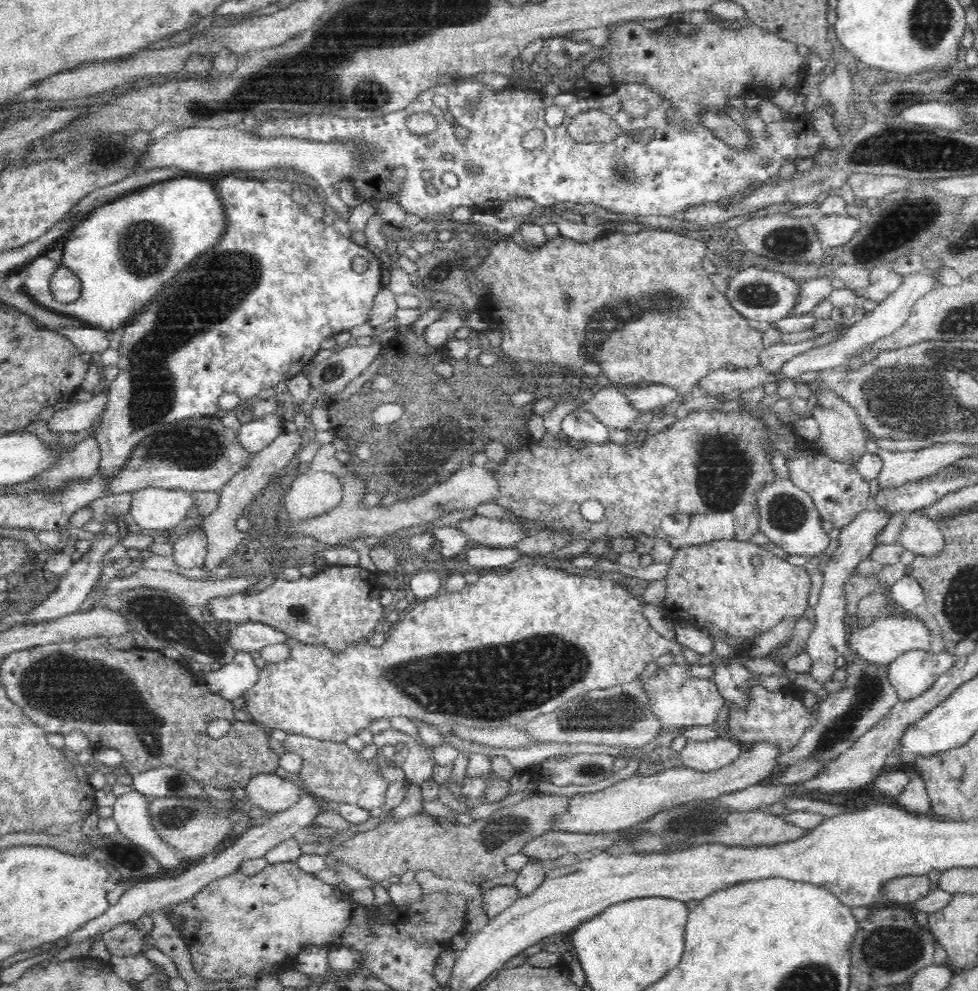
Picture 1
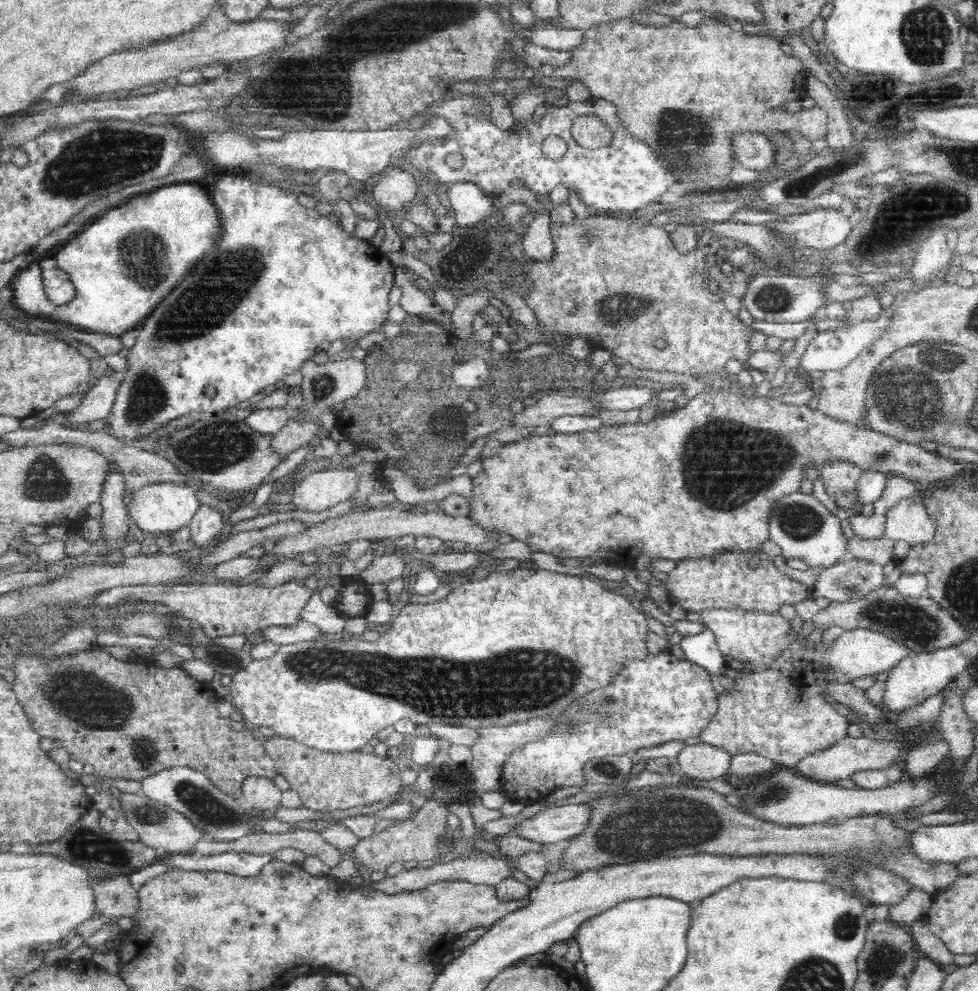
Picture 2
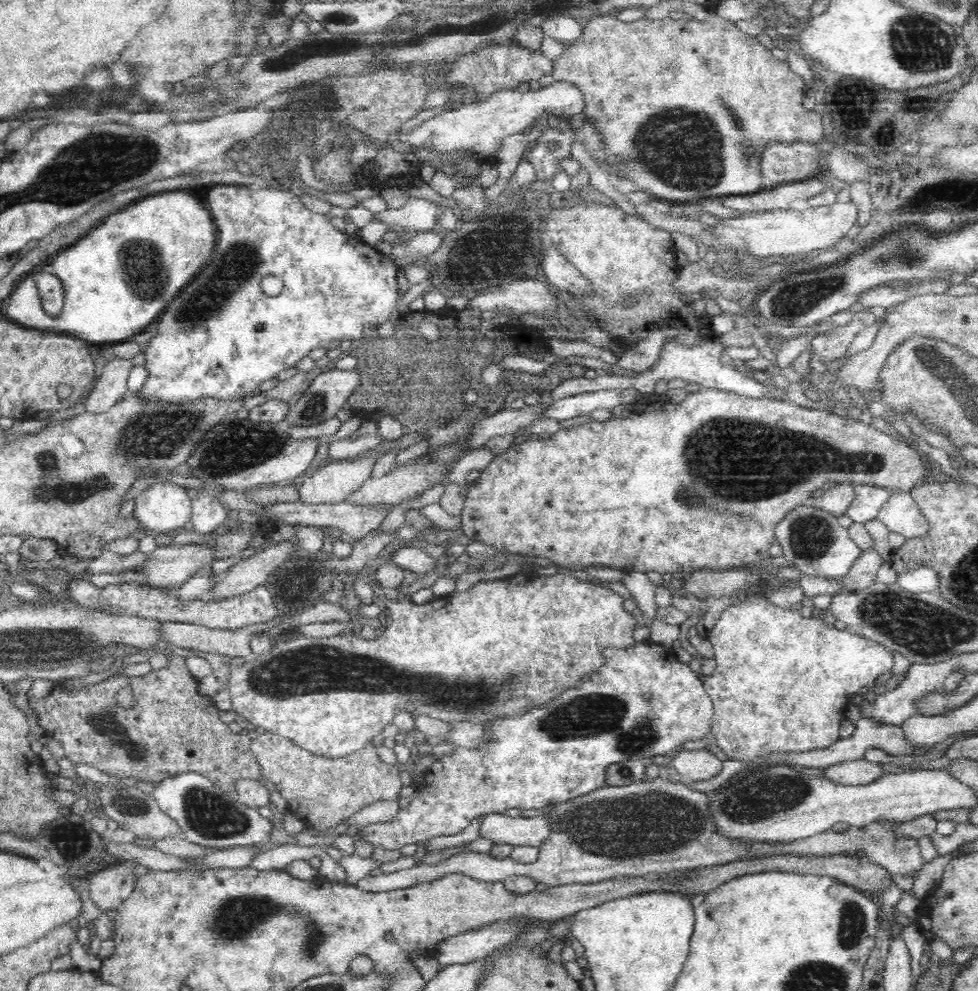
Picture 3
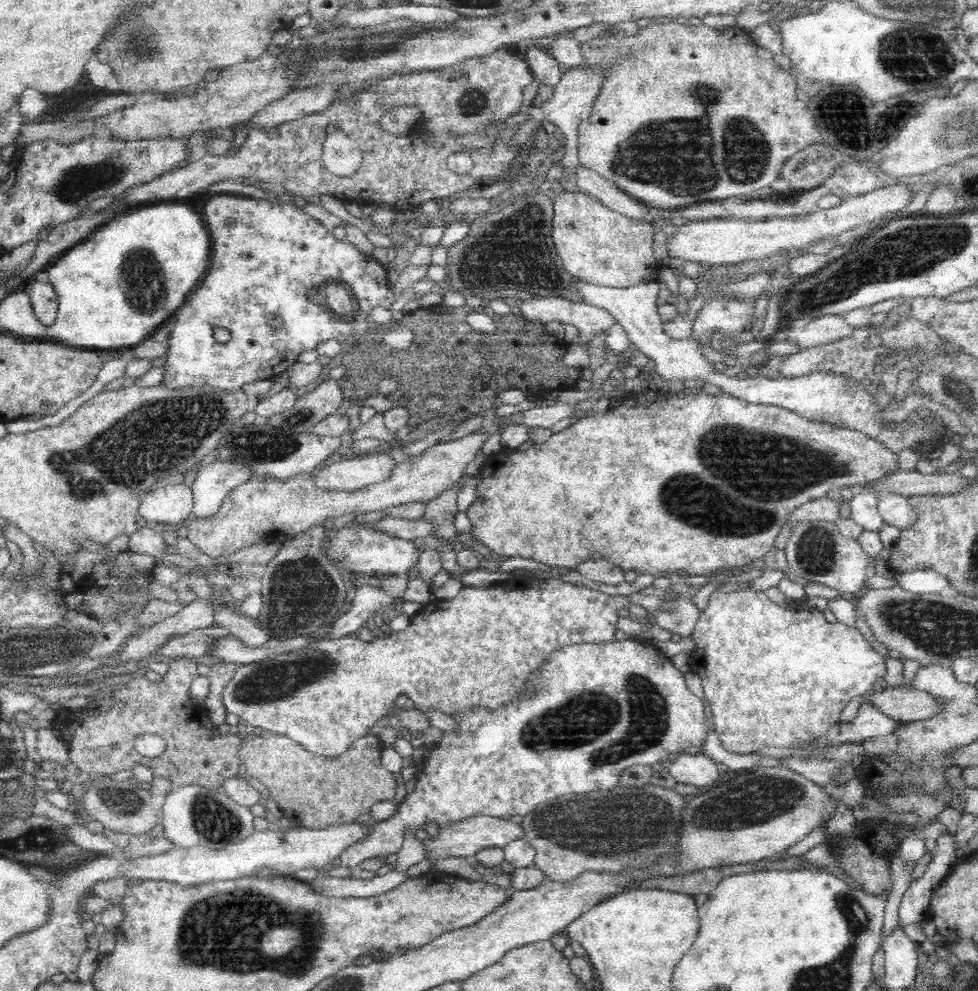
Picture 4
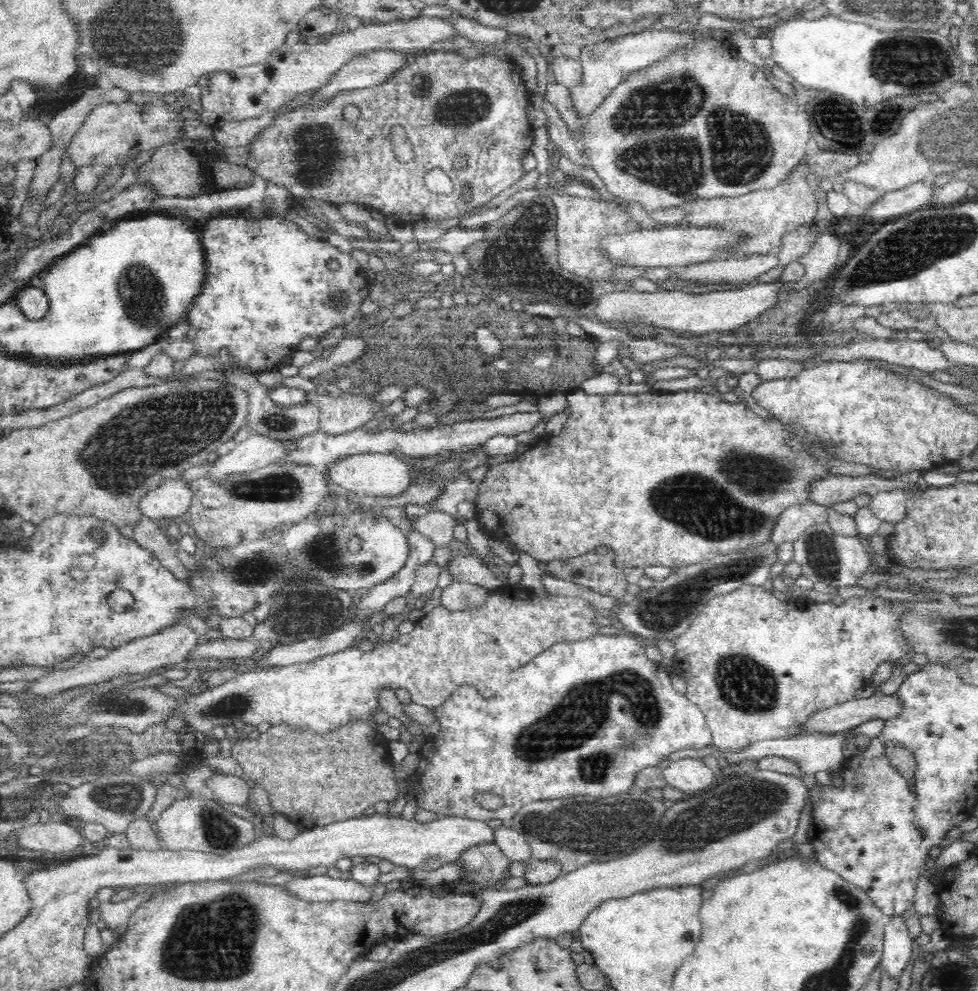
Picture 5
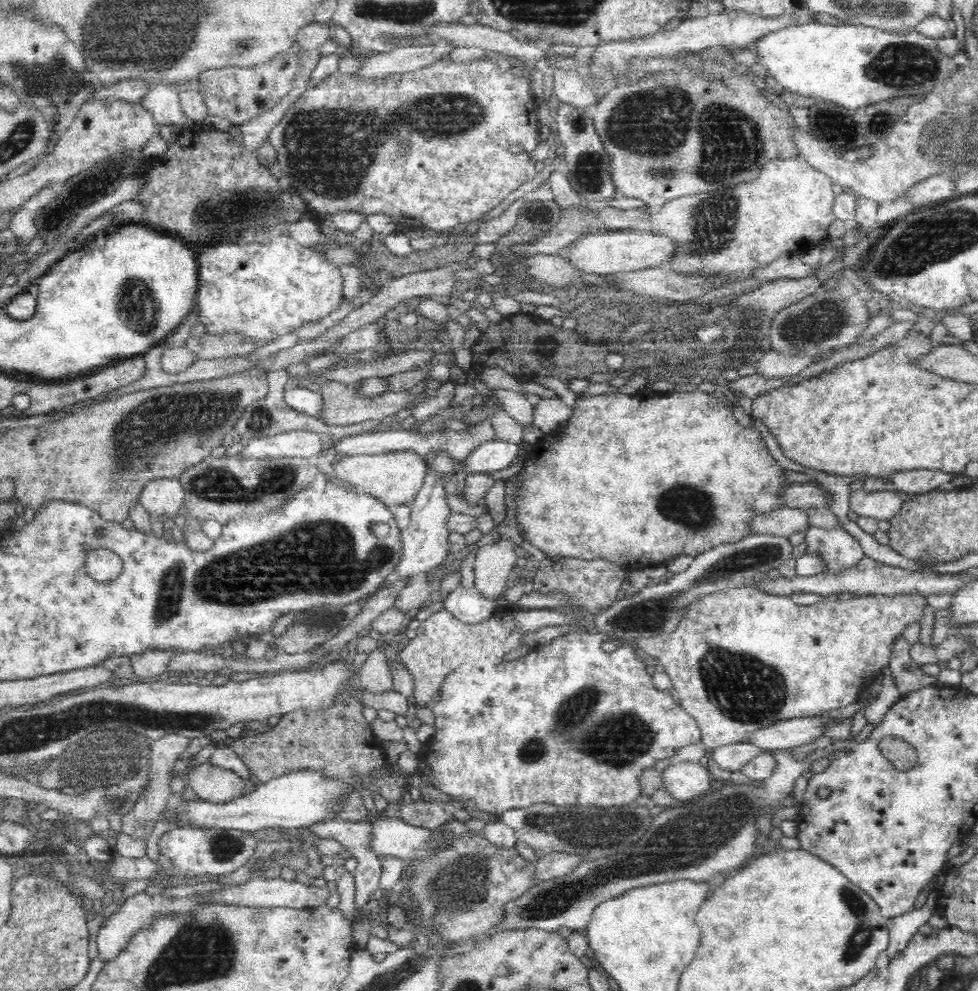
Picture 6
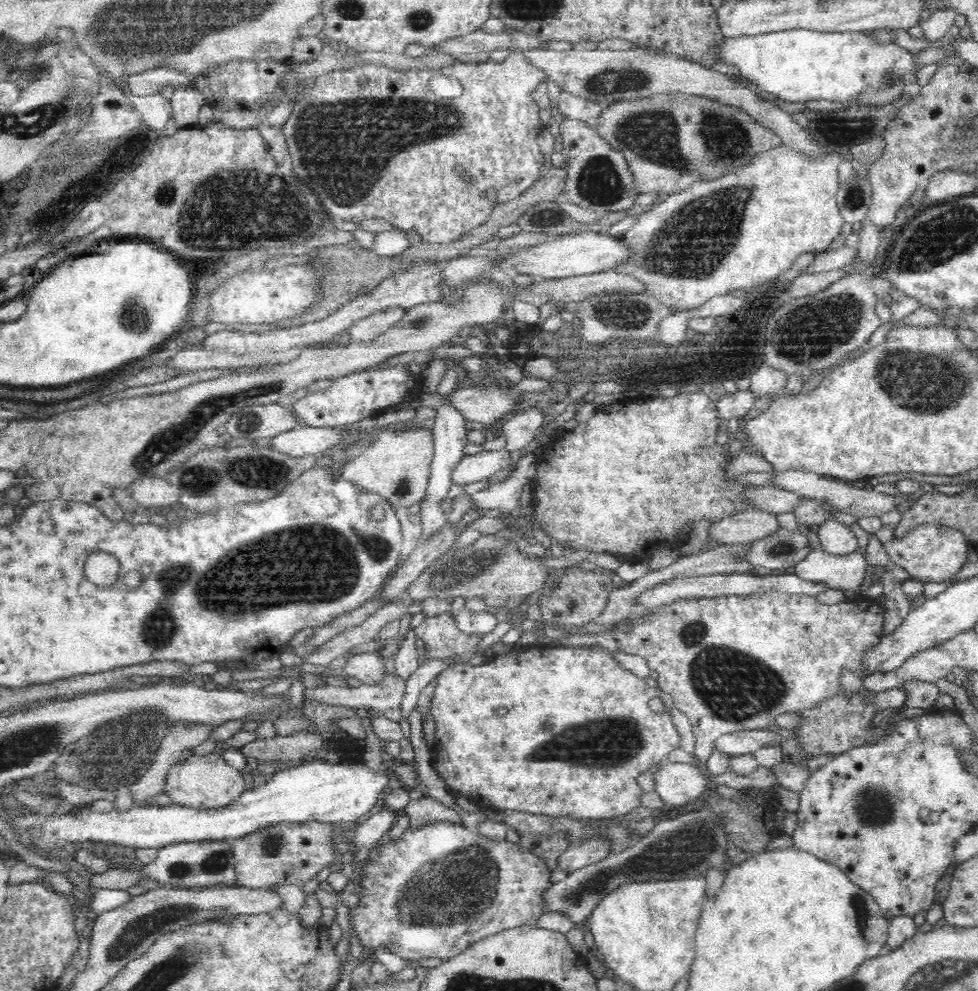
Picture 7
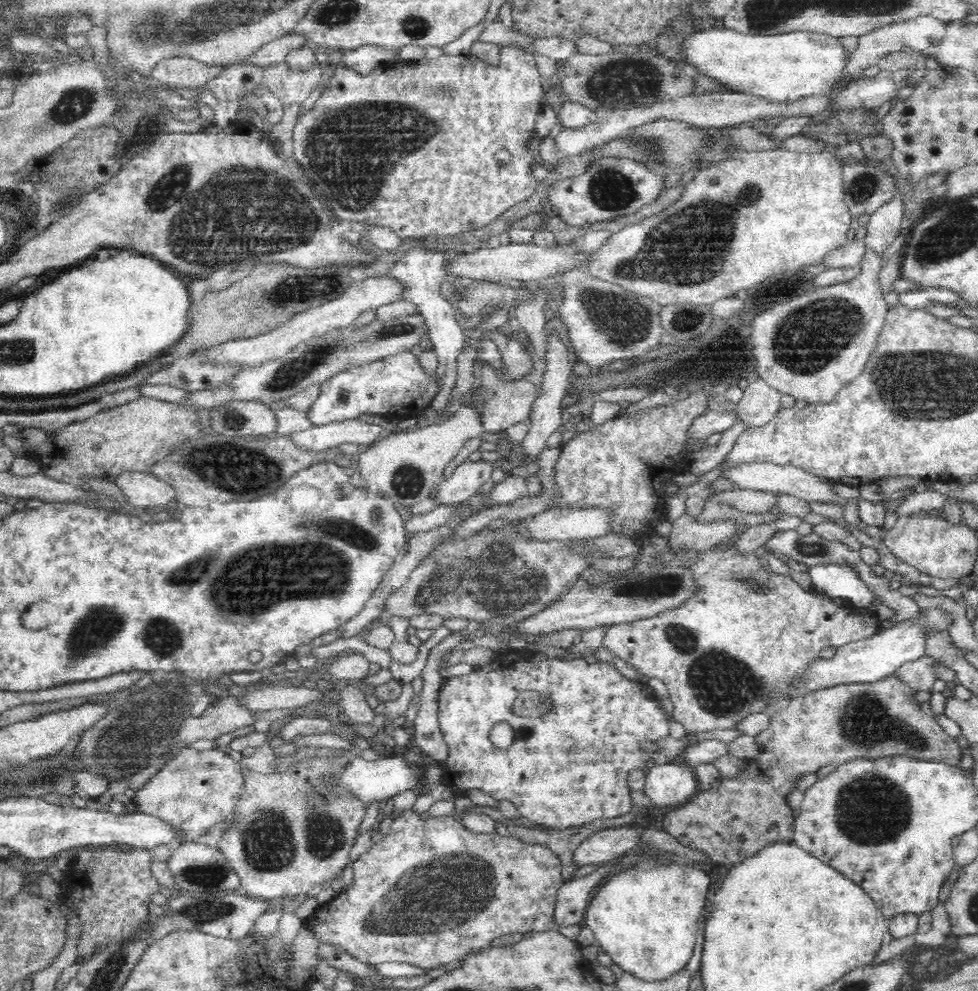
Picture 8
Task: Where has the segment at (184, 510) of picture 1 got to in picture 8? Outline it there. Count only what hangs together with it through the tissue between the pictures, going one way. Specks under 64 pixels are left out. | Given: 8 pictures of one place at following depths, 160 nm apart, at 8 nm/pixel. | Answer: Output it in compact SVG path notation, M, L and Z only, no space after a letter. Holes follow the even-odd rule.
M126 471L111 479L132 506L169 507L175 501L175 490L158 477L146 472Z

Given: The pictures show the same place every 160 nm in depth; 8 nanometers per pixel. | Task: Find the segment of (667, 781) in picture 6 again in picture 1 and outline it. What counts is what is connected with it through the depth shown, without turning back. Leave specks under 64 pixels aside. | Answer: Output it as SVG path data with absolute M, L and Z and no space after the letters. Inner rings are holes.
M724 739L706 742L687 742L679 752L683 766L702 772L724 769L736 762L745 749Z

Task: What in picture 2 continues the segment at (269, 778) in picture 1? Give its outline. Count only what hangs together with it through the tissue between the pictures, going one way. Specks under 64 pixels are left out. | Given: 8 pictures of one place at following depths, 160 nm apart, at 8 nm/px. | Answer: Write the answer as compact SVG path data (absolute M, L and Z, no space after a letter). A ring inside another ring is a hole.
M248 777L242 786L242 802L255 811L280 806L282 792L267 778Z

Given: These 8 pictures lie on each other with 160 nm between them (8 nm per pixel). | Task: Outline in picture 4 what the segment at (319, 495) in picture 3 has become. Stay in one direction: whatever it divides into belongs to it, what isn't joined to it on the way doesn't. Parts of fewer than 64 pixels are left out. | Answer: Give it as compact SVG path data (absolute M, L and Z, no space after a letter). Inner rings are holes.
M382 448L357 458L338 458L335 463L315 472L315 483L326 490L354 492L390 480L398 465L389 451Z

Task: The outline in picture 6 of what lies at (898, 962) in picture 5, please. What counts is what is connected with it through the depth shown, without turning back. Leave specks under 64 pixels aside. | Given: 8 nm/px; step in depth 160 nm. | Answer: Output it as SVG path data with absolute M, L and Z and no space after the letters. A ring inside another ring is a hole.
M926 902L926 906L922 910L914 908L912 912L889 918L887 922L889 932L887 956L894 958L898 952L904 950L906 944L918 933L918 928L922 924L926 924L934 912L936 912L936 904Z

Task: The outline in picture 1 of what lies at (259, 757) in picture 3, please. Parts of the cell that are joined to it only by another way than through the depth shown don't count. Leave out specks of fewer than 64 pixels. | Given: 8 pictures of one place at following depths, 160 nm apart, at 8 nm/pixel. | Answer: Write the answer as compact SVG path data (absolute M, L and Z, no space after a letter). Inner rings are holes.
M287 733L282 742L286 754L296 754L302 758L298 772L302 794L331 806L349 804L371 810L370 808L384 803L391 782L380 775L380 767L388 764L381 756L362 760L358 751L350 748L348 743L320 742L298 734ZM360 796L364 798L364 804L360 802Z

